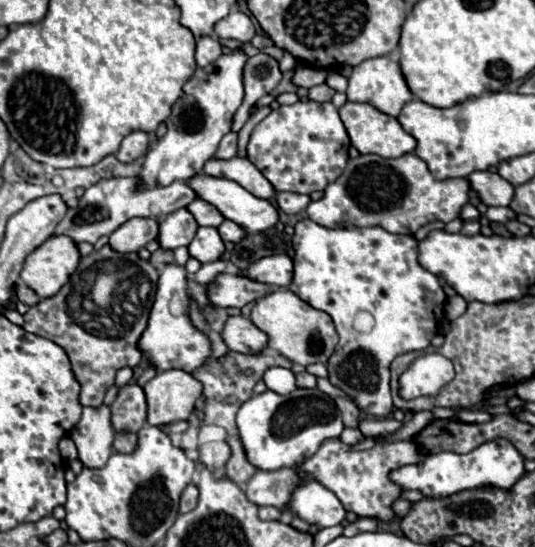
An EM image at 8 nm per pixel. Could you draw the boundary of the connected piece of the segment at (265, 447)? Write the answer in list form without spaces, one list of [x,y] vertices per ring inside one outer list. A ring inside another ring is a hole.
[[[294,389],[290,395],[278,395],[274,391],[254,395],[240,407],[236,421],[248,461],[264,471],[298,467],[326,439],[336,439],[344,429],[342,413],[334,399],[318,389]]]

